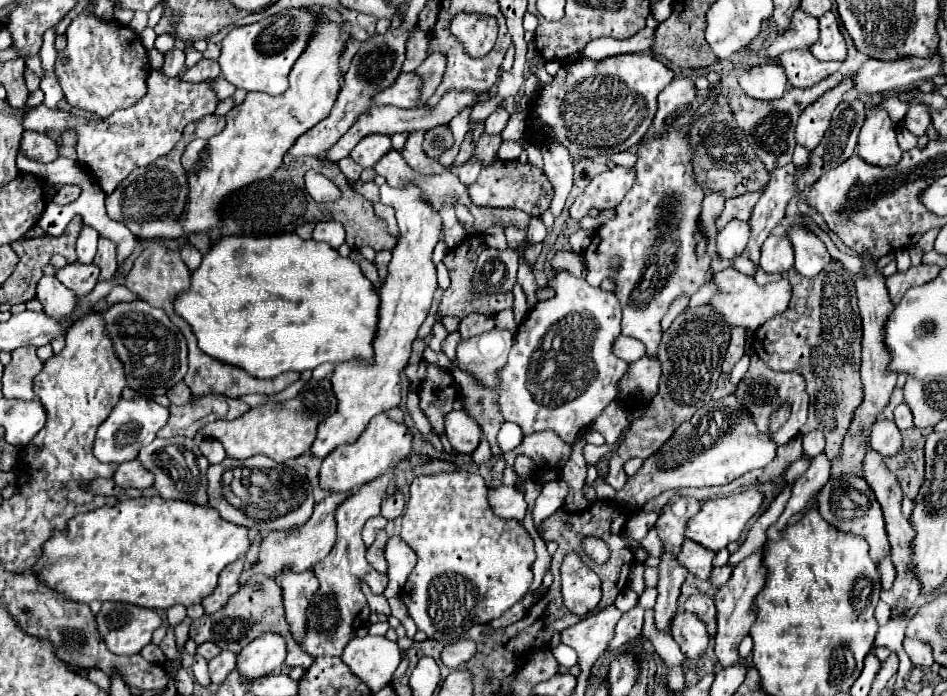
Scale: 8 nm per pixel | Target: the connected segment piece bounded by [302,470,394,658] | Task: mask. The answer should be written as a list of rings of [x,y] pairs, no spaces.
[[[388,470],[388,474],[380,474],[380,478],[374,478],[370,484],[362,486],[354,496],[350,496],[336,510],[336,544],[332,552],[314,566],[314,574],[320,580],[320,588],[308,606],[306,636],[302,638],[302,640],[308,640],[310,644],[308,654],[312,658],[326,656],[326,654],[342,656],[354,630],[360,624],[364,624],[364,616],[370,616],[370,608],[360,590],[360,582],[368,584],[376,594],[383,593],[387,587],[388,576],[376,574],[376,570],[372,570],[372,566],[368,566],[364,558],[366,546],[362,542],[360,532],[368,518],[380,514],[380,502],[384,498],[384,490],[392,484],[392,480],[394,480],[394,470]]]

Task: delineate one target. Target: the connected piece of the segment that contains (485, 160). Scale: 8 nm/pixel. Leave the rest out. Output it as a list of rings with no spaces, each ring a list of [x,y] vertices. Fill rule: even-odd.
[[[484,134],[480,138],[480,144],[476,148],[476,154],[480,154],[482,166],[486,166],[486,164],[490,164],[490,162],[496,160],[496,150],[500,148],[500,144],[502,144],[502,138],[500,136],[488,136],[488,134]]]

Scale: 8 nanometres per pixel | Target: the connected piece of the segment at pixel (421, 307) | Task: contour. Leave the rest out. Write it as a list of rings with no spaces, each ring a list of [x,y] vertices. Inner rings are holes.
[[[408,182],[404,188],[392,188],[384,184],[379,190],[380,202],[396,210],[400,240],[392,250],[388,276],[380,290],[380,322],[374,342],[376,362],[372,366],[352,366],[352,362],[344,362],[334,368],[332,386],[338,398],[338,410],[318,426],[318,438],[312,444],[312,454],[318,458],[324,458],[332,448],[340,444],[354,442],[354,438],[362,434],[372,416],[400,404],[400,374],[408,364],[412,342],[416,340],[418,328],[428,316],[438,288],[436,268],[432,262],[432,252],[442,240],[442,218],[438,210],[412,182]]]

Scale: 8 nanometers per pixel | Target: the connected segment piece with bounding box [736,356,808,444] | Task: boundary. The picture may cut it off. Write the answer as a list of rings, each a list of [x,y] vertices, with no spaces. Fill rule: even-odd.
[[[752,356],[750,370],[744,376],[744,380],[738,384],[736,396],[744,402],[744,408],[754,414],[758,428],[766,430],[766,432],[768,432],[768,416],[770,416],[770,412],[774,412],[782,402],[788,402],[792,406],[790,420],[778,432],[770,434],[776,444],[786,444],[788,440],[798,436],[800,428],[806,424],[806,418],[808,418],[808,392],[806,392],[804,378],[800,374],[796,374],[796,372],[774,372],[774,370],[768,370],[768,366],[764,366],[764,362],[760,362],[760,358]]]

